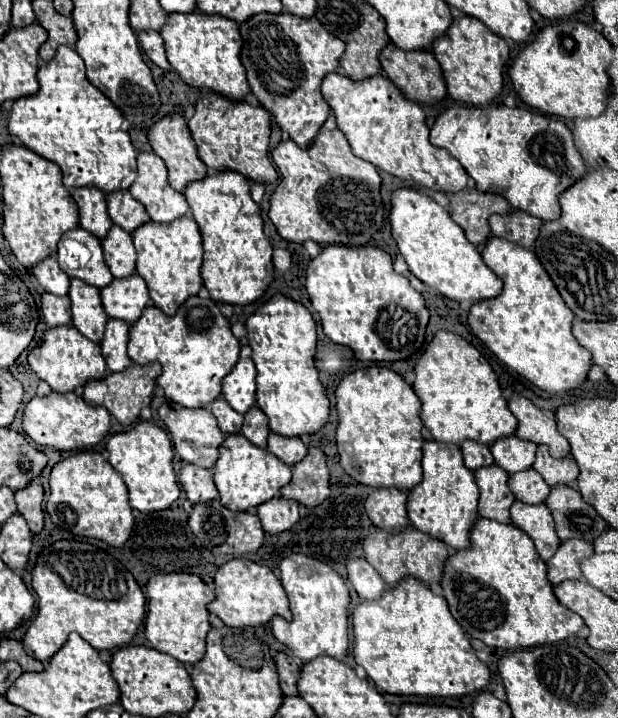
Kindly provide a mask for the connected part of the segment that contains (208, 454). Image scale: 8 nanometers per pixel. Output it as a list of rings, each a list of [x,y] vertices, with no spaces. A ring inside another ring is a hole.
[[[165,400],[159,406],[159,416],[169,430],[171,440],[173,440],[173,448],[177,450],[181,460],[193,462],[203,468],[213,468],[213,462],[217,460],[217,446],[223,442],[225,434],[219,430],[217,420],[209,408],[183,408],[177,402]]]

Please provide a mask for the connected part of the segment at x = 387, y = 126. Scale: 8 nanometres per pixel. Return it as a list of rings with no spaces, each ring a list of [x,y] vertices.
[[[331,72],[323,78],[323,98],[335,112],[337,128],[349,140],[355,156],[361,156],[397,178],[431,190],[459,192],[467,186],[467,172],[459,160],[445,148],[437,148],[429,142],[429,128],[421,106],[405,98],[383,72],[363,80],[351,80],[349,76]]]

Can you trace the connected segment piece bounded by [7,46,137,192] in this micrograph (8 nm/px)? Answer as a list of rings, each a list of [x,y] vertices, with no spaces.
[[[59,46],[55,56],[39,68],[37,80],[39,80],[39,90],[35,94],[17,98],[13,102],[13,108],[9,114],[9,126],[7,126],[9,132],[17,136],[29,150],[39,154],[41,158],[55,162],[63,172],[63,184],[67,188],[95,186],[105,192],[129,188],[137,178],[137,172],[135,172],[137,150],[133,148],[129,134],[121,126],[123,124],[121,110],[87,80],[85,64],[79,58],[79,54],[69,46]]]

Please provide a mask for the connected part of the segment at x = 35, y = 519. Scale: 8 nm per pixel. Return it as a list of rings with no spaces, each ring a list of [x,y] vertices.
[[[31,482],[27,488],[15,492],[15,502],[17,502],[17,512],[27,520],[29,528],[33,534],[37,534],[43,528],[43,488],[37,482]]]

